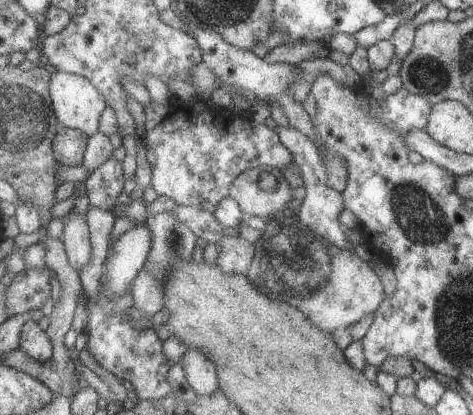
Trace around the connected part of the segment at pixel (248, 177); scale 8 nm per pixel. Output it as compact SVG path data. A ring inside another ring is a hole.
M254 167L240 174L231 187L231 196L238 201L247 216L267 217L276 211L288 212L288 203L292 199L292 186L281 169ZM262 171L268 171L277 179L277 189L264 191L260 187Z

